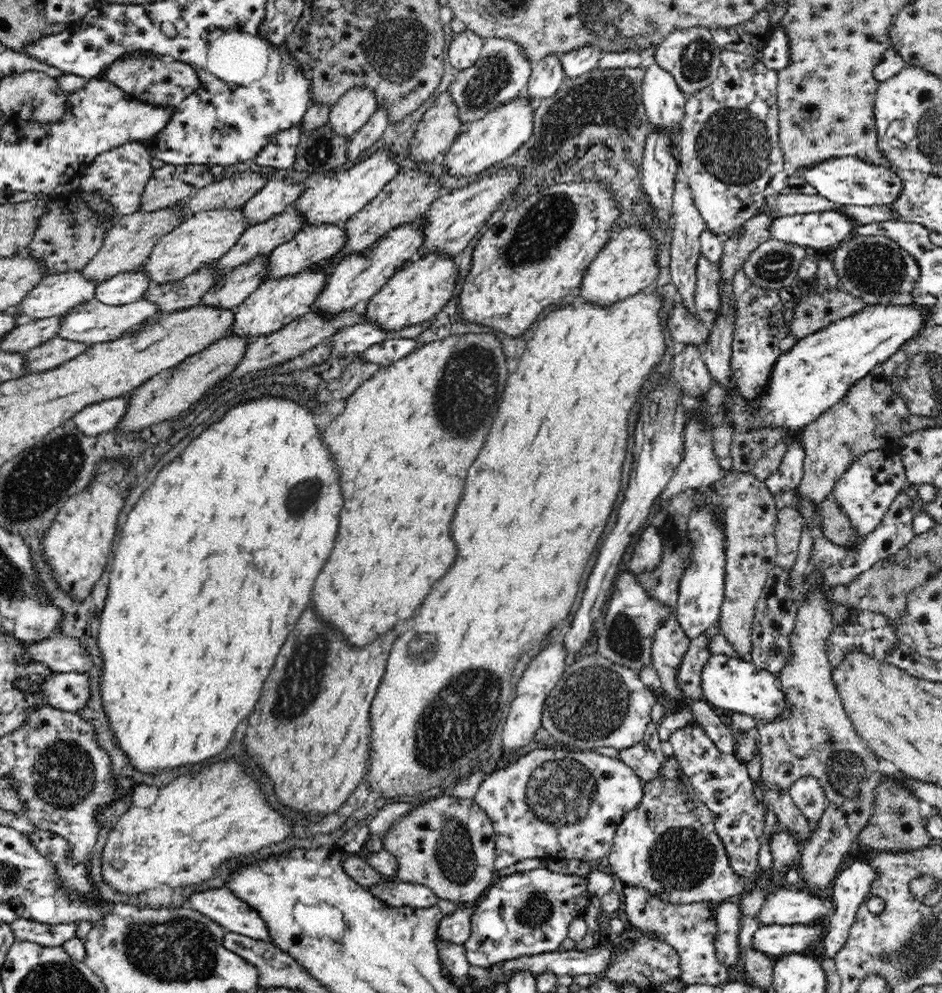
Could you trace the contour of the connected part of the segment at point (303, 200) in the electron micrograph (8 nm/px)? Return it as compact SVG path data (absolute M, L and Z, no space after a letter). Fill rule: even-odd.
M380 149L349 170L337 170L317 178L317 185L306 188L292 208L306 215L304 229L314 223L346 224L350 217L360 212L400 172L400 166L392 159L392 152Z

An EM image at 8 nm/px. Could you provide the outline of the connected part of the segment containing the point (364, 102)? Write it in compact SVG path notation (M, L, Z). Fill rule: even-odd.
M356 86L356 88L350 88L348 92L344 92L338 103L331 108L327 124L329 124L334 134L351 139L355 132L358 132L358 129L362 128L377 110L376 94L367 86Z

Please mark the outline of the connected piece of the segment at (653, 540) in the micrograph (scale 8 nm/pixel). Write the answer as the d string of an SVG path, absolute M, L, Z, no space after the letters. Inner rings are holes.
M652 526L646 528L634 546L634 554L628 564L630 572L634 574L653 572L662 563L665 550L665 538L661 530Z

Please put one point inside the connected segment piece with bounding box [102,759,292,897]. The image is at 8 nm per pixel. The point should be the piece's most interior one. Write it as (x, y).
(205, 819)

